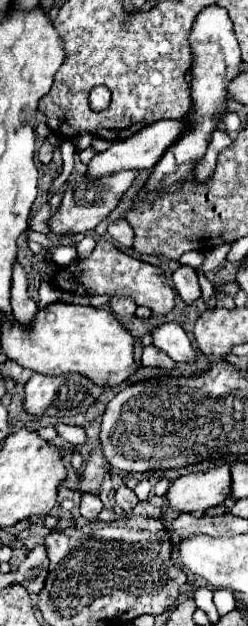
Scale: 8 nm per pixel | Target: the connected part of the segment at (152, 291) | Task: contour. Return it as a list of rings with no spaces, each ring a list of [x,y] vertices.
[[[98,240],[94,252],[86,260],[76,260],[68,268],[60,268],[56,272],[56,286],[70,290],[80,296],[94,294],[118,294],[130,296],[138,306],[146,306],[156,314],[168,314],[174,308],[174,290],[168,286],[162,268],[136,260],[124,252],[120,252],[114,244]]]

